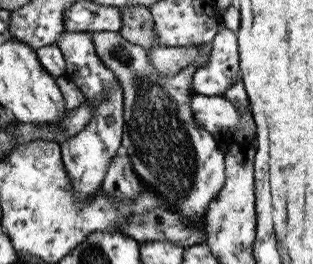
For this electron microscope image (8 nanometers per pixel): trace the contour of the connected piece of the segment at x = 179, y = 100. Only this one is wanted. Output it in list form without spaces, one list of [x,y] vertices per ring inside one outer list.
[[[100,31],[100,32],[90,32],[91,39],[93,40],[93,45],[95,46],[95,51],[97,55],[100,56],[100,61],[105,64],[105,68],[108,69],[109,72],[115,74],[115,78],[121,82],[121,88],[123,88],[123,96],[124,99],[124,107],[123,107],[123,119],[125,122],[125,127],[123,131],[123,137],[121,137],[121,146],[126,149],[129,157],[131,157],[131,163],[133,163],[133,171],[141,177],[141,181],[145,183],[145,187],[147,189],[151,189],[157,193],[157,196],[165,202],[168,209],[171,213],[179,214],[187,219],[187,222],[192,221],[192,223],[198,223],[198,221],[203,221],[204,226],[204,218],[206,217],[207,207],[211,204],[211,201],[215,199],[217,193],[221,191],[221,188],[224,186],[226,175],[224,172],[224,154],[219,150],[219,144],[217,140],[207,132],[207,130],[203,130],[199,128],[199,124],[195,121],[193,117],[193,112],[191,112],[191,99],[193,99],[193,88],[191,88],[191,83],[193,83],[193,75],[195,75],[195,71],[197,71],[197,63],[195,65],[189,65],[189,67],[185,67],[182,71],[179,71],[179,74],[173,76],[173,78],[161,78],[161,74],[157,72],[157,69],[151,66],[151,62],[149,62],[148,51],[143,49],[141,45],[135,45],[130,41],[127,41],[118,31]]]

